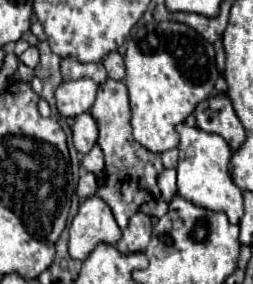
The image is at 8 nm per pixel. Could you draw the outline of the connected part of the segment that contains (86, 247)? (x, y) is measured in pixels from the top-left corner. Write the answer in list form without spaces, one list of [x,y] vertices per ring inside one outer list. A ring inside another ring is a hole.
[[[97,195],[81,201],[79,213],[75,215],[75,219],[73,219],[73,223],[71,223],[71,229],[69,229],[69,255],[71,255],[71,259],[85,261],[85,259],[89,257],[89,253],[91,253],[99,243],[115,245],[119,239],[121,239],[121,229],[119,229],[117,221],[113,219],[113,213],[111,213],[109,205],[107,205],[105,201],[101,201]]]

